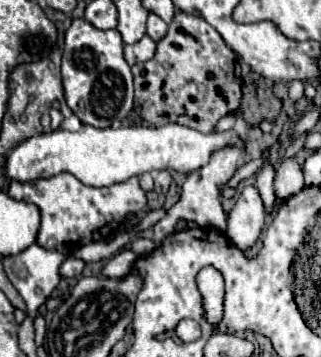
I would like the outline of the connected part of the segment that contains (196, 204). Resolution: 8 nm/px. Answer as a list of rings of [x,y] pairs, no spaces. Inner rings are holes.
[[[228,147],[228,149],[222,149],[218,153],[214,153],[210,157],[210,163],[204,165],[202,169],[190,173],[182,185],[182,191],[180,191],[180,199],[166,211],[166,215],[153,226],[153,242],[156,247],[162,245],[162,241],[174,233],[174,227],[180,219],[186,219],[186,221],[194,221],[198,223],[200,227],[214,227],[218,231],[226,231],[226,215],[222,211],[220,194],[222,187],[228,183],[228,179],[234,175],[236,167],[238,167],[238,161],[242,157],[242,147]]]

